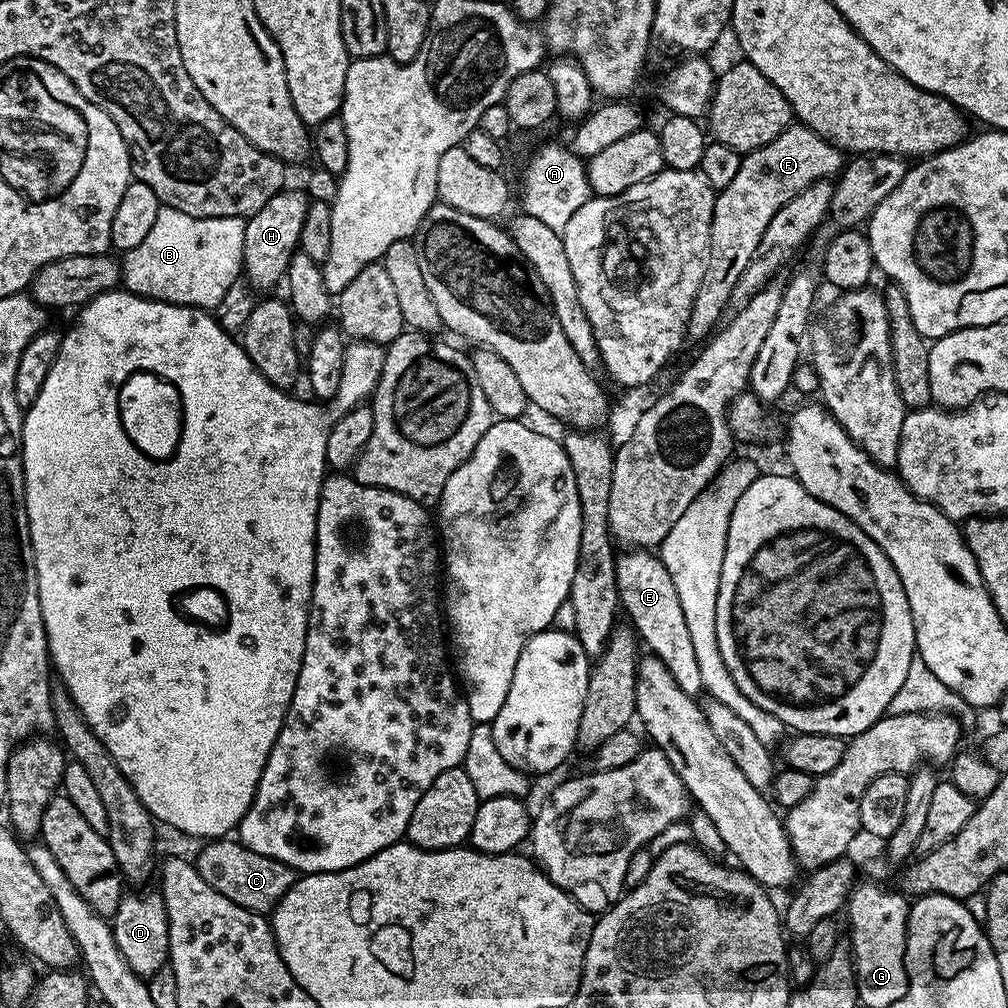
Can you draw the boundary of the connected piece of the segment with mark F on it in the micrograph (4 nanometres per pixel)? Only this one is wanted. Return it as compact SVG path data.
M799 122L793 123L785 132L778 134L778 138L774 138L774 142L753 152L743 153L738 166L738 174L731 179L728 186L718 192L714 202L704 273L700 279L698 294L694 294L694 304L686 325L686 336L689 341L698 340L704 335L707 337L721 323L720 315L723 314L724 307L729 307L734 286L754 256L762 234L766 233L766 228L774 214L782 209L786 202L790 202L795 195L802 193L802 190L806 190L816 180L831 181L843 169L845 163L846 156L841 149L834 147L829 140L825 140L814 130L805 128Z

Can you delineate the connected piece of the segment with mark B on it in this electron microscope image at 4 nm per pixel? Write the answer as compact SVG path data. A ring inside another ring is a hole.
M160 207L150 234L146 234L141 244L123 253L123 287L136 296L145 296L147 300L164 300L167 304L215 310L218 302L222 302L222 297L226 295L226 290L230 290L230 286L234 286L241 279L245 221L242 216L198 218L182 214L182 210Z

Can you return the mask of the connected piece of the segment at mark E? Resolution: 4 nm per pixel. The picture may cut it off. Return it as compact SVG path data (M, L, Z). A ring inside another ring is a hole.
M624 550L616 558L616 589L620 595L620 608L629 616L639 643L644 644L651 655L656 656L674 676L674 682L693 698L704 692L702 673L698 671L698 657L690 642L690 629L682 614L682 602L678 602L678 590L674 590L674 578L660 561L659 555L648 550Z

